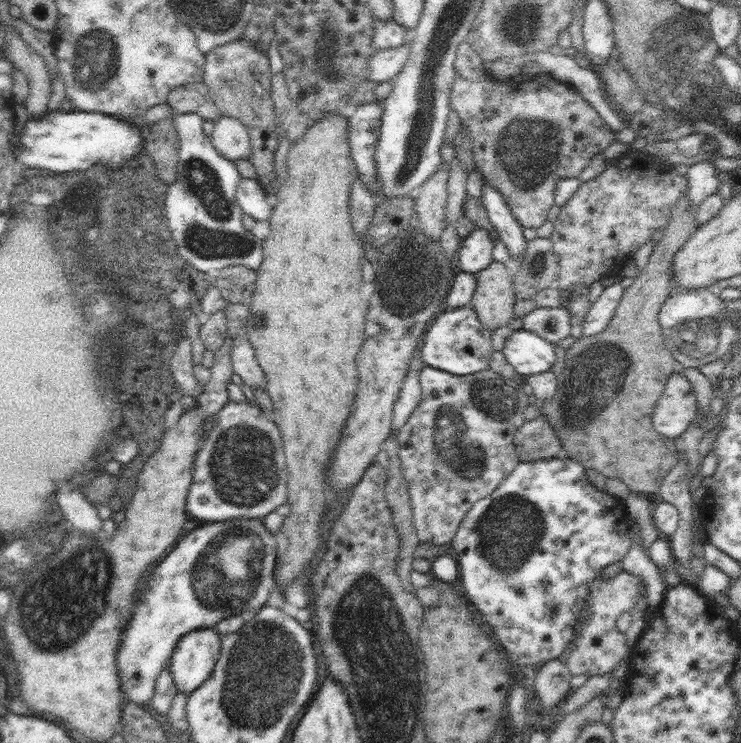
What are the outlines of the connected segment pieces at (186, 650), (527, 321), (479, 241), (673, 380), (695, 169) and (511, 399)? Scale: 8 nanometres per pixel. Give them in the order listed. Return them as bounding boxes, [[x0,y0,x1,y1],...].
[[170,629,221,696],[522,306,571,342],[456,228,494,275],[652,370,698,439],[684,160,720,209],[397,365,527,545]]

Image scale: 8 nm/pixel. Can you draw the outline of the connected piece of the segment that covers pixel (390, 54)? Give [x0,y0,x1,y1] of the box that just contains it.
[369,42,411,83]

